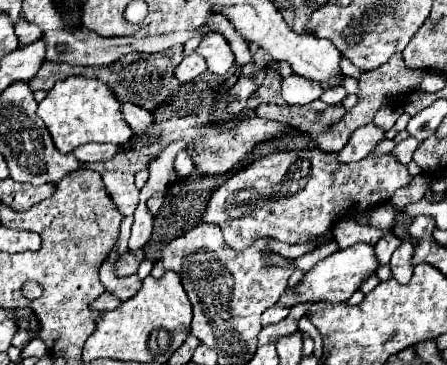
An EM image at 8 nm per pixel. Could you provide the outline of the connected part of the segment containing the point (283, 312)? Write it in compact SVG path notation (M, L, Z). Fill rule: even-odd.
M275 304L275 306L267 308L267 310L263 312L263 316L261 316L261 322L263 322L263 326L267 326L267 324L273 324L273 322L279 322L279 320L287 318L289 310L291 310L291 308L287 308L287 306L281 306L281 304Z

